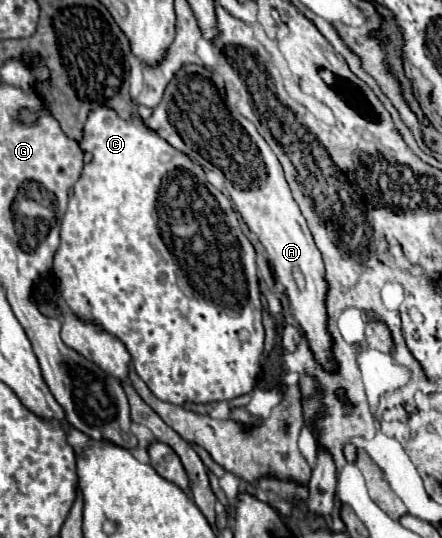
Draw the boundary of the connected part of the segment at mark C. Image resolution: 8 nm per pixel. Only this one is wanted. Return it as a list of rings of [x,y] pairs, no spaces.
[[[110,108],[92,110],[82,132],[80,148],[92,152],[92,162],[88,162],[74,184],[74,196],[68,202],[66,216],[60,230],[60,248],[54,256],[54,274],[58,278],[60,296],[66,300],[72,312],[84,320],[92,320],[116,338],[120,338],[126,350],[132,356],[132,366],[146,386],[156,394],[156,398],[170,404],[184,402],[214,402],[214,400],[232,400],[240,394],[246,394],[254,388],[260,374],[260,354],[264,346],[264,328],[262,328],[262,306],[260,306],[260,288],[256,276],[256,252],[250,240],[242,234],[238,216],[232,210],[232,200],[216,190],[204,176],[200,164],[192,162],[186,154],[172,148],[156,132],[148,130],[142,122],[122,120]]]

